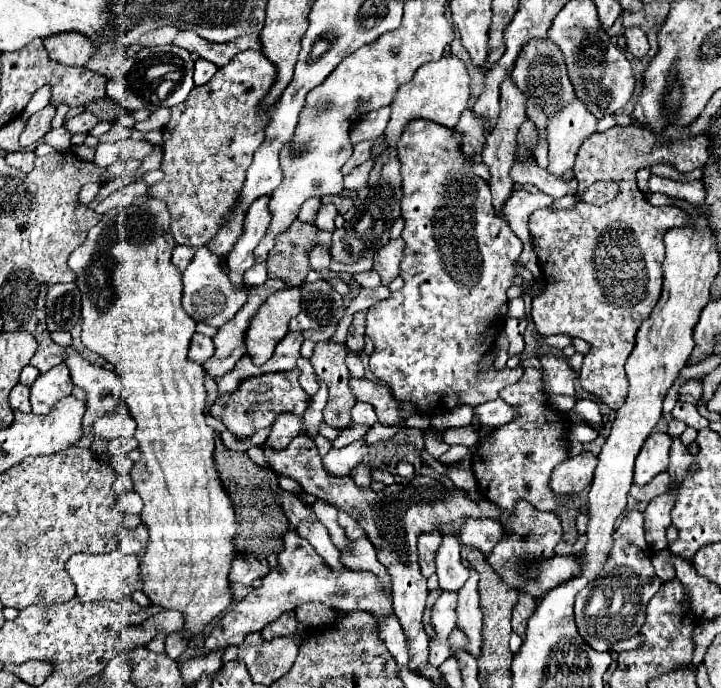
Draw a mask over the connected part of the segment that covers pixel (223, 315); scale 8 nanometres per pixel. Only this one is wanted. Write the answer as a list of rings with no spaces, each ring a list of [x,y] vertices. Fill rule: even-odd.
[[[206,247],[196,249],[192,261],[182,273],[182,283],[184,283],[184,293],[182,293],[184,311],[196,323],[206,323],[210,327],[222,327],[246,303],[246,289],[234,289],[234,285],[228,281],[228,275],[224,273],[222,261],[216,255],[212,255]]]

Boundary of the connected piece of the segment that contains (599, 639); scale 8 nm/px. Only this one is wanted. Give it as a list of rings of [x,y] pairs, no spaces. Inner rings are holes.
[[[630,511],[614,531],[614,547],[598,577],[576,595],[574,615],[578,633],[594,651],[610,651],[618,641],[636,635],[646,617],[648,601],[658,593],[662,581],[656,577],[650,563],[650,545],[644,539],[644,517],[640,511]]]

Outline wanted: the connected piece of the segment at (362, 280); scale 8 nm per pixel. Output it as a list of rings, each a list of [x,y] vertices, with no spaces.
[[[372,269],[354,275],[354,281],[356,281],[360,287],[368,289],[374,289],[374,287],[380,287],[380,285],[382,285],[382,277],[378,277],[378,273],[374,273]]]

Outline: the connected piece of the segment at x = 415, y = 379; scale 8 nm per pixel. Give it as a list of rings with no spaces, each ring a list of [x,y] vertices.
[[[416,119],[406,125],[396,151],[402,163],[400,217],[404,219],[402,239],[406,249],[400,263],[400,277],[404,279],[404,287],[366,311],[366,335],[374,341],[370,371],[390,385],[396,399],[414,403],[422,415],[446,413],[458,405],[476,407],[496,399],[500,391],[516,383],[524,371],[522,367],[506,367],[502,371],[490,367],[486,373],[478,371],[478,361],[492,349],[488,345],[506,321],[506,289],[516,277],[514,261],[522,253],[522,241],[506,221],[494,213],[490,187],[472,173],[472,161],[462,153],[452,129]]]

